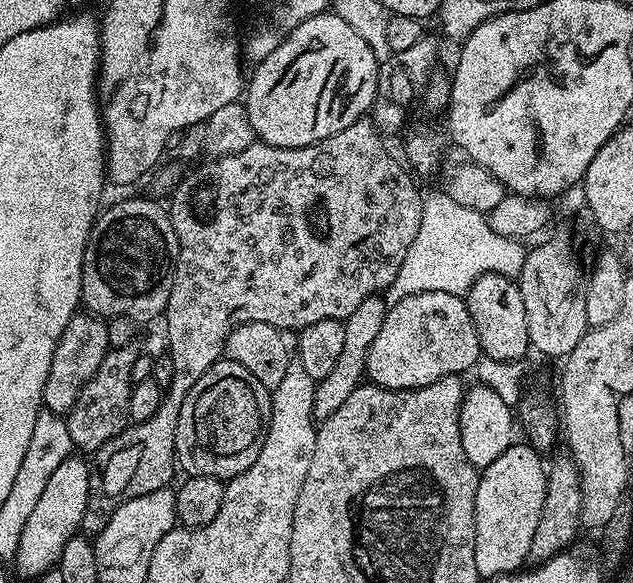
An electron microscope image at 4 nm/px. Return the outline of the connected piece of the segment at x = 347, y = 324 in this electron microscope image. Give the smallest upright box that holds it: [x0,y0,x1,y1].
[313,294,389,421]

